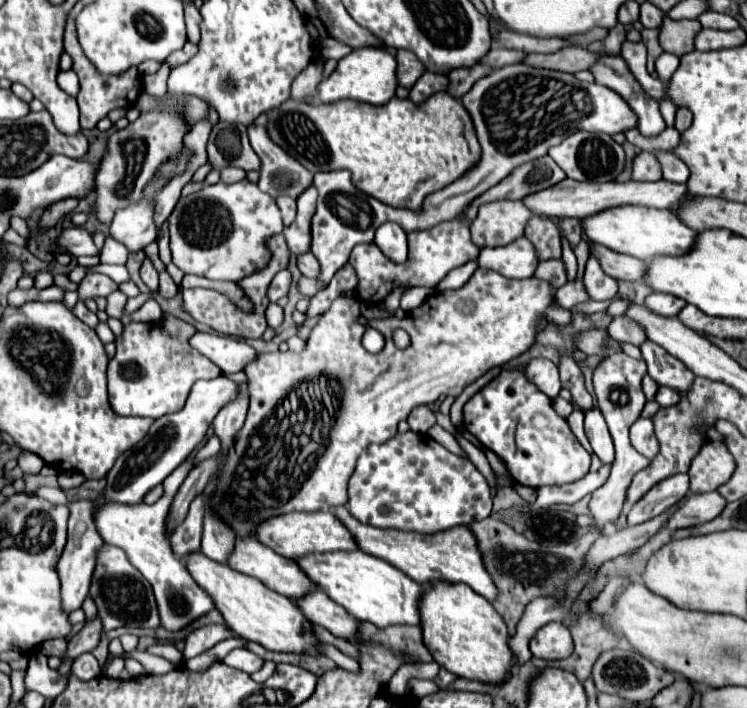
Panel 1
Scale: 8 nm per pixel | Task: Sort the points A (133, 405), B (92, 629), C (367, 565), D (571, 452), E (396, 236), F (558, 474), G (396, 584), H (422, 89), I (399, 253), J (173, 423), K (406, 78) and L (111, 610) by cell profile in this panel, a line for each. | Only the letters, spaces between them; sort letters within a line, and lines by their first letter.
A
B
C G
D F
E I
H
J
K
L

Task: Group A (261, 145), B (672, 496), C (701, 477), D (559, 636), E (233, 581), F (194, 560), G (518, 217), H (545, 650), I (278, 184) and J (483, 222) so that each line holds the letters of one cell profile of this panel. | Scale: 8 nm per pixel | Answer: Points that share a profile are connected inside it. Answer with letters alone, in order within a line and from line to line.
A I
B
C
D H
E F
G J

